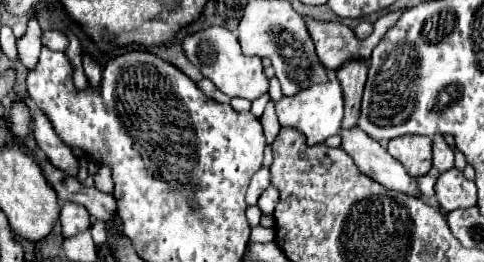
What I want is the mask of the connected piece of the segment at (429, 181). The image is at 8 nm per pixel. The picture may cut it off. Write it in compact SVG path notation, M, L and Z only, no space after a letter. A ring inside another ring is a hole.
M431 170L429 174L425 174L425 176L421 176L421 178L415 178L421 198L433 198L433 196L435 196L435 190L433 190L433 188L435 188L437 176L439 176L439 172L437 172L437 170Z

